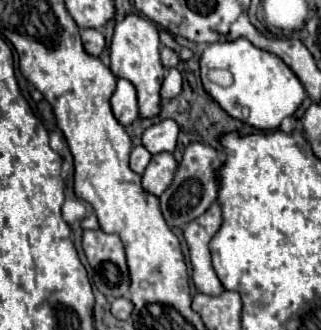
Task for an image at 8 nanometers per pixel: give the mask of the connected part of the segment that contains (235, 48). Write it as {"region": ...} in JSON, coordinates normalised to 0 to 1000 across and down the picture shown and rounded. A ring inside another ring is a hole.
{"region":[[[757,115],[726,127],[657,133],[626,164],[626,242],[639,273],[682,309],[695,333],[713,339],[713,352],[769,370],[807,394],[869,388],[875,364],[888,352],[907,352],[950,297],[944,255],[869,170],[826,158]],[[651,212],[713,212],[732,236],[726,261],[688,267],[676,255],[657,255],[645,236]]]}

